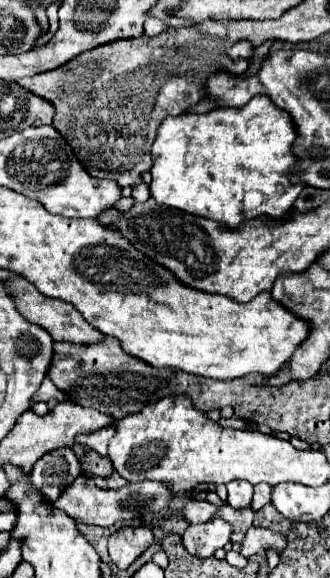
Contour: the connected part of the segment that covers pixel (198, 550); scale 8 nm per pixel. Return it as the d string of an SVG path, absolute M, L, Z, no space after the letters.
M209 520L197 526L189 526L183 534L183 546L197 558L211 558L215 550L223 548L229 542L231 530L231 524L225 520Z

